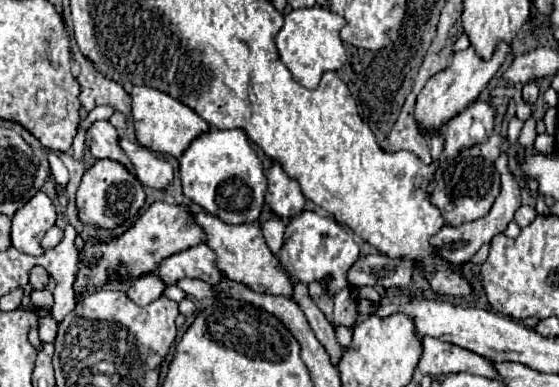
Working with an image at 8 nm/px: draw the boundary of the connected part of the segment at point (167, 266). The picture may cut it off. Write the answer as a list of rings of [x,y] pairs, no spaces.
[[[205,244],[171,254],[169,258],[161,260],[153,274],[157,274],[167,286],[177,284],[181,278],[197,278],[215,286],[221,282],[221,278],[225,278],[225,274],[213,266],[213,250],[209,250]]]

